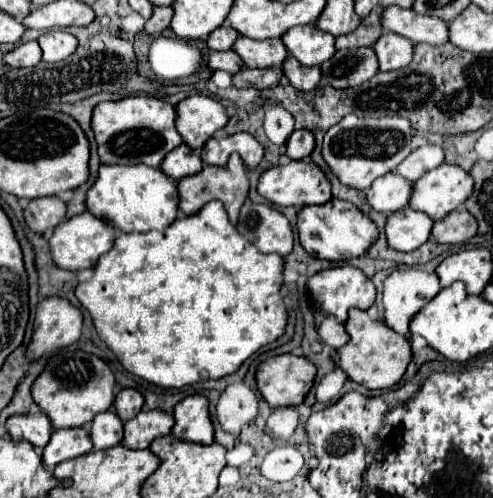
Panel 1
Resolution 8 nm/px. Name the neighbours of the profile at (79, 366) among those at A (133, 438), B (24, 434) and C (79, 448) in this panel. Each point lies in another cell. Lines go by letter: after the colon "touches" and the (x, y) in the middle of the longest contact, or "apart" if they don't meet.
A: apart
B: touches (48, 420)
C: touches (70, 427)

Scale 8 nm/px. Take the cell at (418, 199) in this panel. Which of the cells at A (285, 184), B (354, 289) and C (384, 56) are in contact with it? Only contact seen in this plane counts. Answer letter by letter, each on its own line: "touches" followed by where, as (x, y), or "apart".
A: apart
B: apart
C: apart

